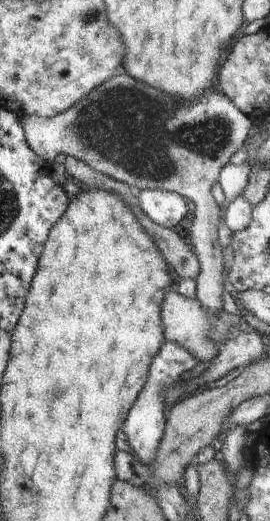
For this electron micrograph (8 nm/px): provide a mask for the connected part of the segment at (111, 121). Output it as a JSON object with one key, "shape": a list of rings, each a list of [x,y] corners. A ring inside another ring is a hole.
{"shape":[[[123,69],[114,71],[112,77],[58,115],[45,118],[39,115],[26,115],[22,117],[27,144],[38,157],[52,160],[57,154],[64,153],[84,161],[93,170],[96,170],[115,181],[124,181],[126,185],[134,185],[136,189],[162,189],[172,191],[190,199],[194,203],[195,216],[190,227],[190,243],[199,263],[199,274],[196,277],[196,301],[210,313],[220,315],[224,301],[223,283],[226,281],[224,259],[218,242],[218,229],[221,224],[220,206],[212,197],[212,185],[218,181],[220,171],[227,166],[230,156],[236,153],[253,129],[254,122],[247,115],[236,109],[236,106],[224,93],[215,87],[200,95],[200,98],[190,99],[188,103],[176,101],[170,95],[160,93],[158,89],[148,87],[148,83],[134,81],[124,73]]]}

